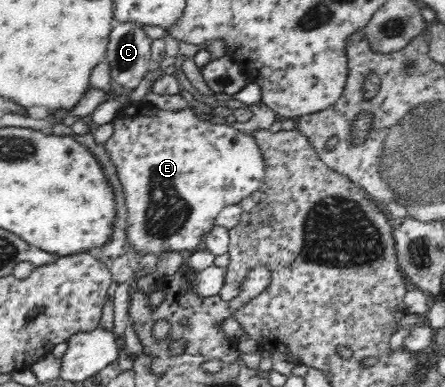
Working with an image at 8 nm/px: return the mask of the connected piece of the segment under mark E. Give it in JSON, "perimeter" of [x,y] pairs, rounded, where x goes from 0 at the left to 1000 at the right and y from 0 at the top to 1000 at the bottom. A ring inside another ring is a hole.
{"perimeter":[[[294,266],[272,276],[249,318],[254,346],[231,377],[261,432],[261,455],[274,481],[279,514],[272,525],[283,535],[279,620],[301,651],[355,661],[375,649],[440,643],[454,612],[476,592],[481,561],[512,530],[575,496],[593,468],[591,401],[562,346],[542,344],[512,320],[452,310],[422,279],[391,292]]]}

